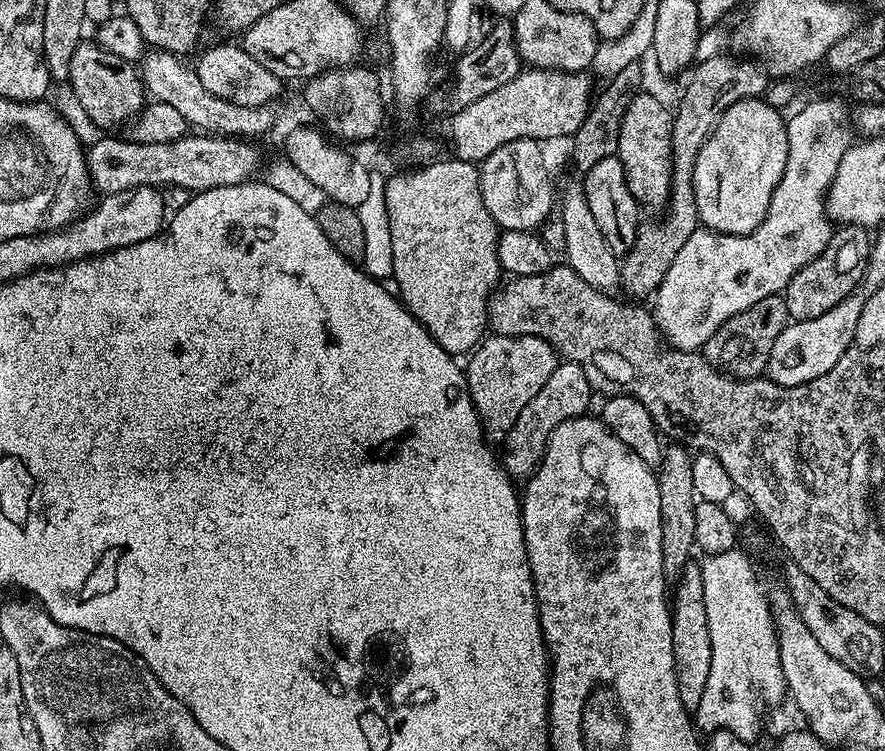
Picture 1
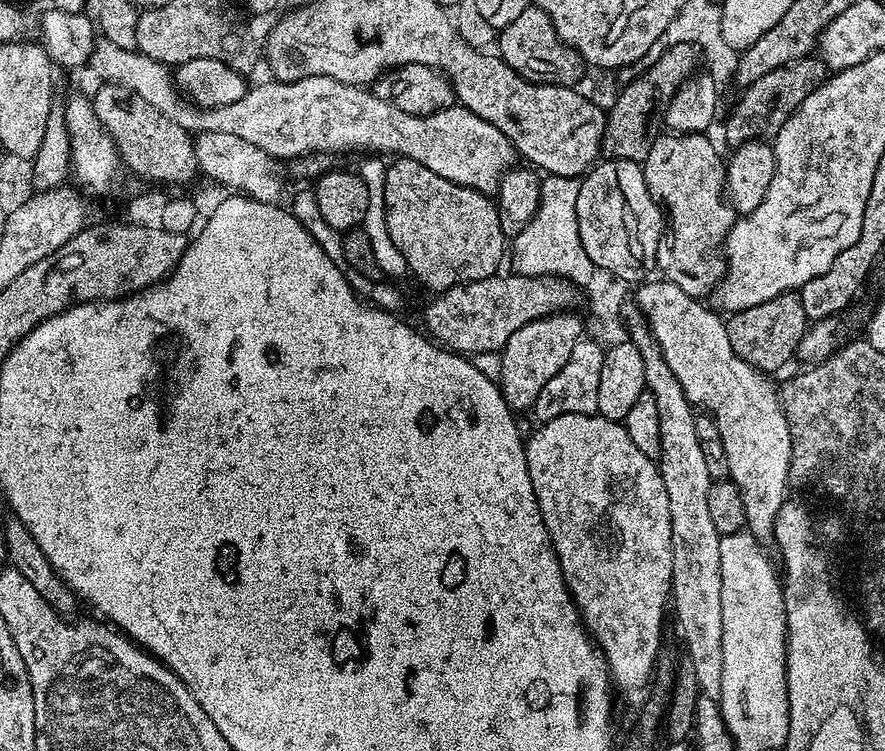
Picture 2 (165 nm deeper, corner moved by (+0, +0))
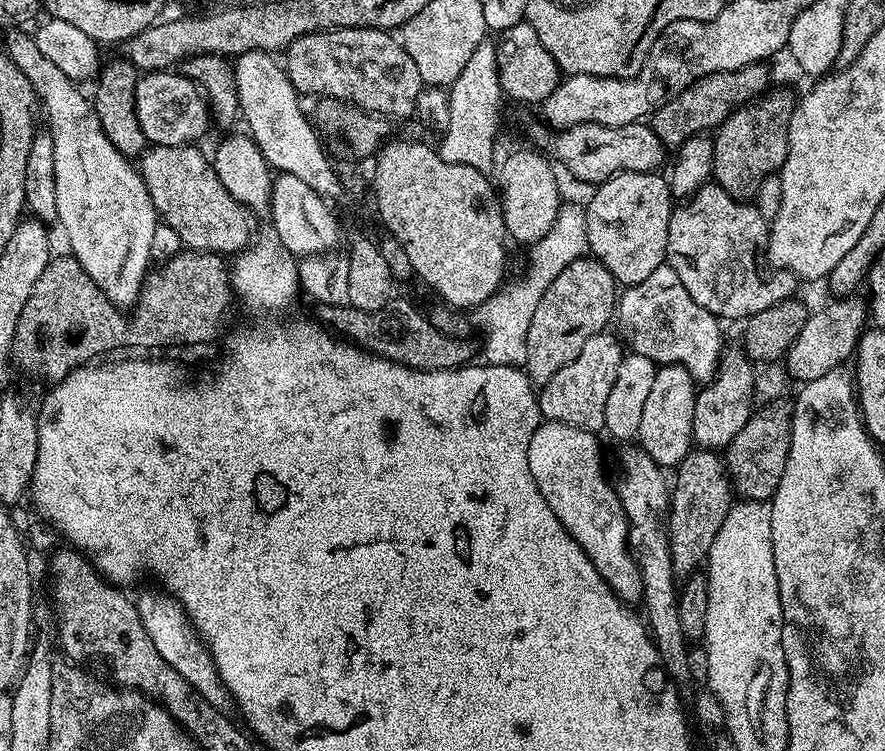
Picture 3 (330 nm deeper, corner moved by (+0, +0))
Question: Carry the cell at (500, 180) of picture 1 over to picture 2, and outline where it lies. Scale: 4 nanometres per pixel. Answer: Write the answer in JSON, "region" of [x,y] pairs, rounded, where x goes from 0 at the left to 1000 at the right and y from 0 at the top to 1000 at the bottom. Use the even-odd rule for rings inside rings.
{"region":[[[113,51],[110,52],[102,91],[105,91],[114,103],[114,108],[123,112],[136,112],[139,117],[145,117],[151,128],[156,130],[165,130],[165,136],[169,136],[169,141],[174,141],[174,146],[183,146],[183,152],[188,152],[188,157],[192,157],[197,162],[201,162],[201,168],[206,168],[215,178],[224,176],[250,176],[251,178],[269,178],[269,184],[275,184],[277,189],[282,189],[287,194],[292,194],[292,200],[301,200],[301,205],[311,208],[313,214],[324,216],[331,213],[333,208],[350,208],[354,202],[369,202],[372,205],[381,205],[380,202],[411,202],[407,205],[435,205],[440,202],[440,209],[455,210],[458,213],[467,213],[468,216],[477,216],[477,221],[481,221],[481,226],[490,226],[490,232],[495,232],[495,237],[504,237],[508,242],[513,242],[518,248],[527,248],[534,250],[548,258],[560,258],[565,250],[565,240],[569,233],[577,228],[584,217],[585,209],[583,196],[576,189],[576,184],[572,184],[572,178],[567,178],[567,173],[563,173],[563,168],[558,168],[554,162],[549,162],[549,157],[540,157],[540,152],[536,152],[531,146],[512,141],[501,144],[485,154],[469,154],[468,152],[459,152],[454,146],[450,146],[450,141],[441,141],[441,136],[436,136],[432,130],[427,130],[424,121],[417,120],[415,116],[406,112],[388,112],[377,104],[368,104],[367,101],[356,101],[355,104],[341,104],[340,107],[323,107],[320,109],[306,109],[307,112],[294,112],[281,116],[280,123],[269,130],[269,136],[260,136],[260,141],[246,141],[245,144],[225,144],[224,140],[214,136],[201,121],[195,97],[192,95],[191,87],[180,85],[174,83],[174,77],[165,77],[160,71],[153,67],[138,67],[133,61],[129,61],[129,56]]]}

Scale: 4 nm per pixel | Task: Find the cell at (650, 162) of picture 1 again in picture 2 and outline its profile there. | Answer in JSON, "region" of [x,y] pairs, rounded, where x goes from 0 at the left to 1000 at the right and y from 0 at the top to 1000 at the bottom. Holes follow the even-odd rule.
{"region":[[[790,176],[747,178],[725,216],[730,253],[734,253],[734,264],[746,273],[751,290],[741,357],[749,372],[771,381],[775,391],[788,397],[803,395],[818,369],[819,349],[810,332],[834,292],[818,253],[819,209],[814,209],[812,200],[800,184]],[[808,330],[809,336],[805,336]]]}

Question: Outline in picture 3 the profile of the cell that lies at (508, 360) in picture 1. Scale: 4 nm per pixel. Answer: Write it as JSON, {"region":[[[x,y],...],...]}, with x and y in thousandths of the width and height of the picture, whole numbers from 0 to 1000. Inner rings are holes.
{"region":[[[656,344],[644,349],[635,365],[621,375],[620,383],[612,391],[612,399],[605,409],[603,423],[599,427],[599,439],[594,445],[594,477],[590,486],[597,497],[602,513],[611,514],[621,507],[626,498],[631,497],[641,483],[649,481],[658,467],[662,450],[684,441],[688,435],[687,425],[694,421],[694,389],[697,382],[696,372],[680,354],[680,349],[672,344]]]}

